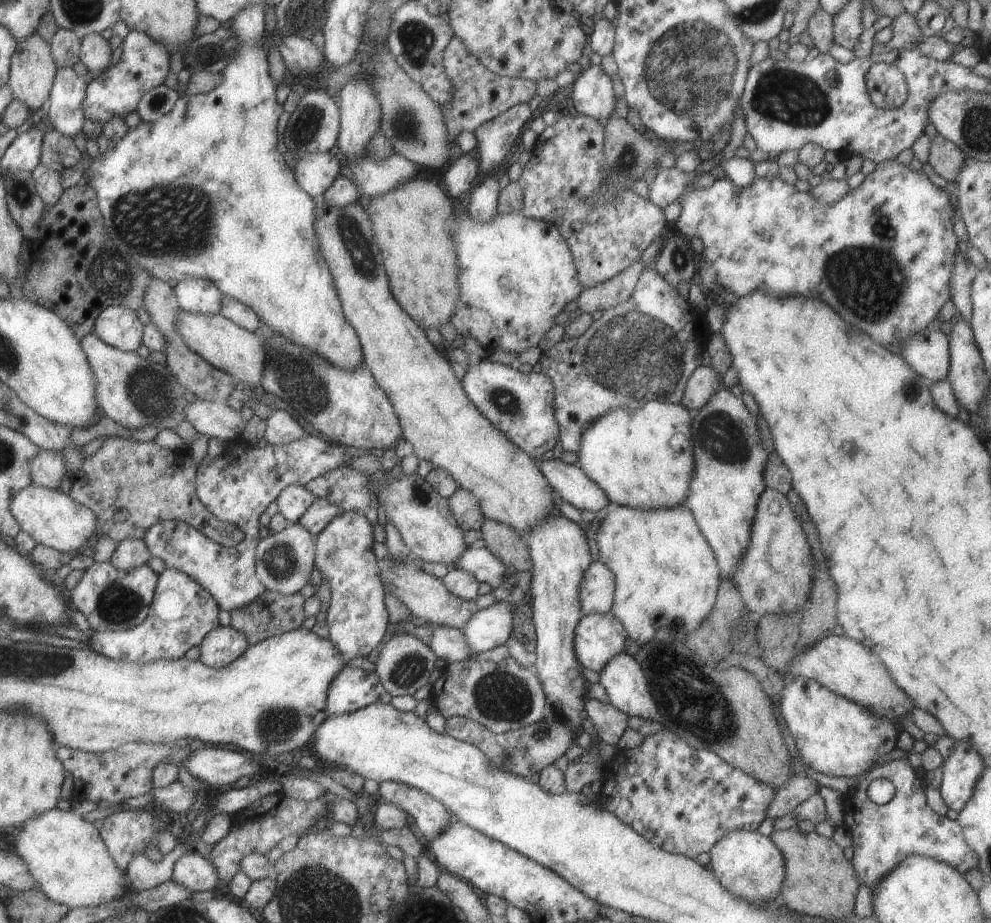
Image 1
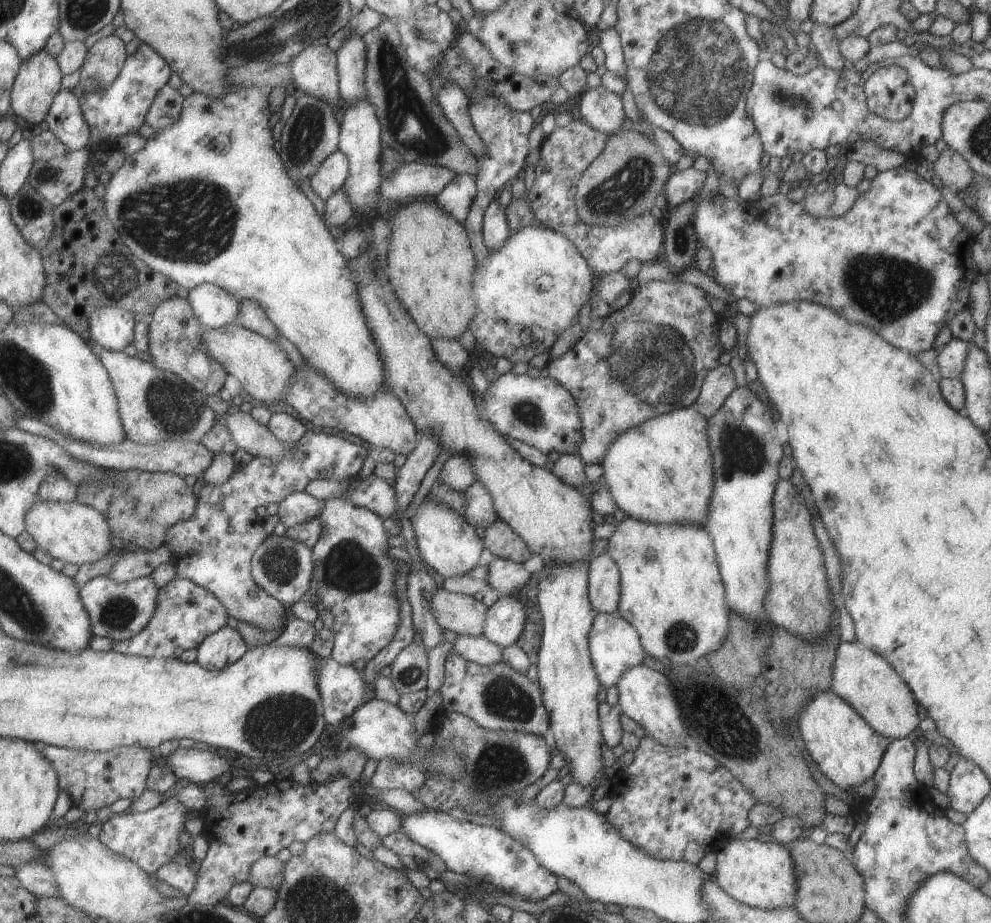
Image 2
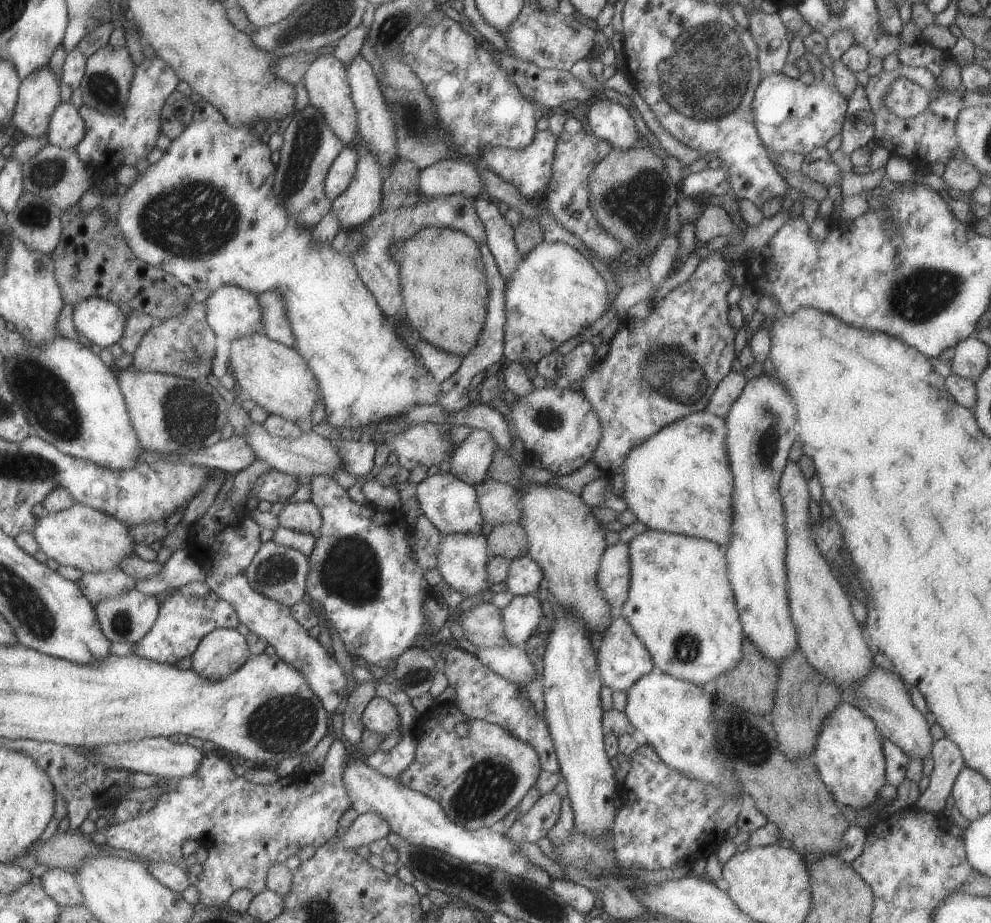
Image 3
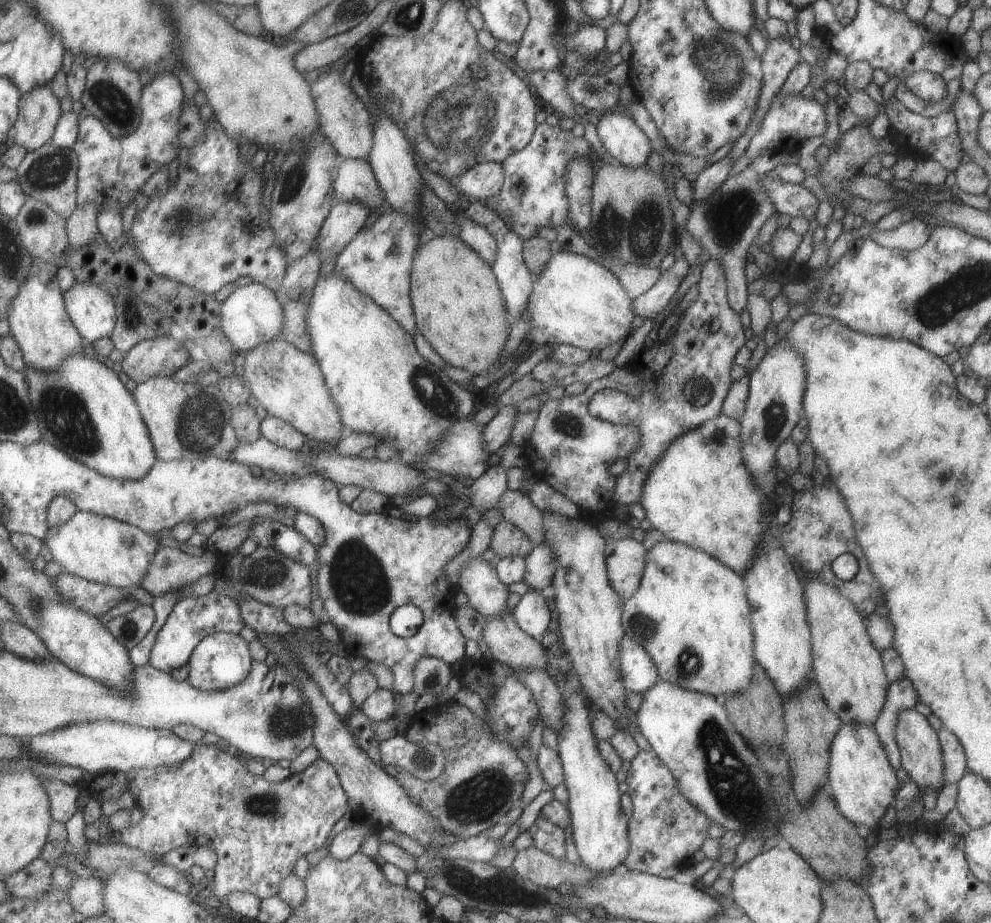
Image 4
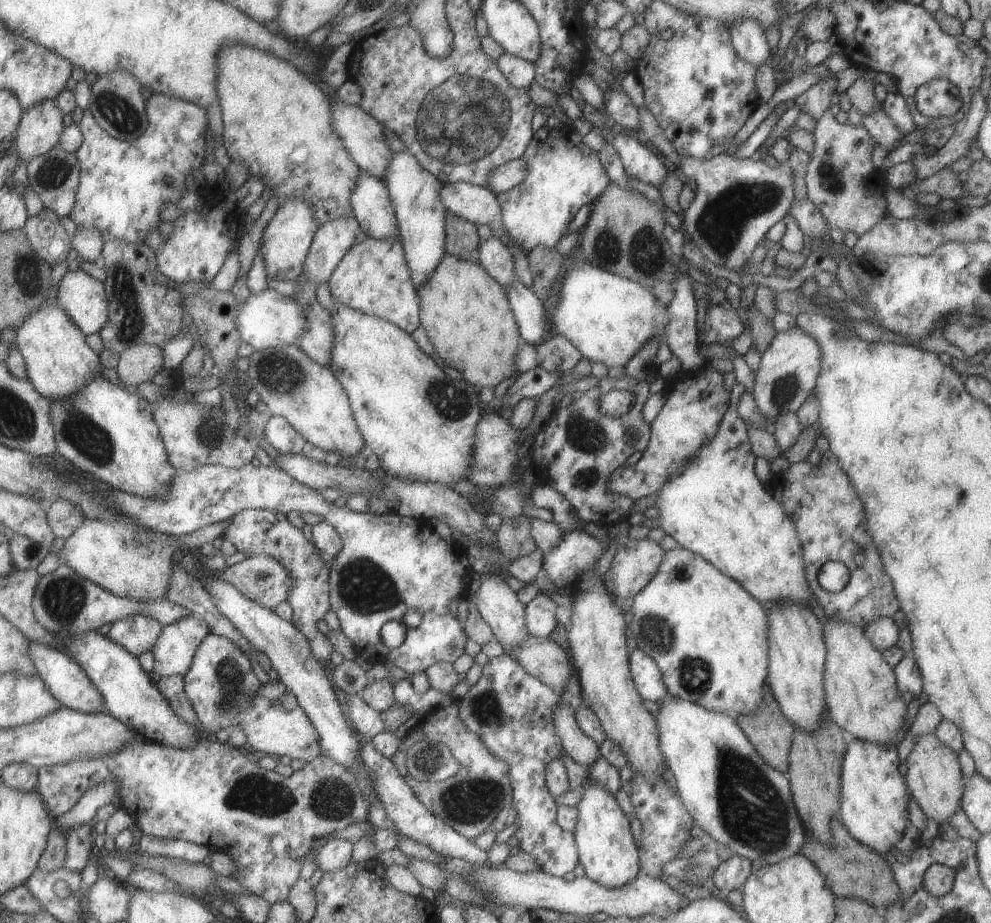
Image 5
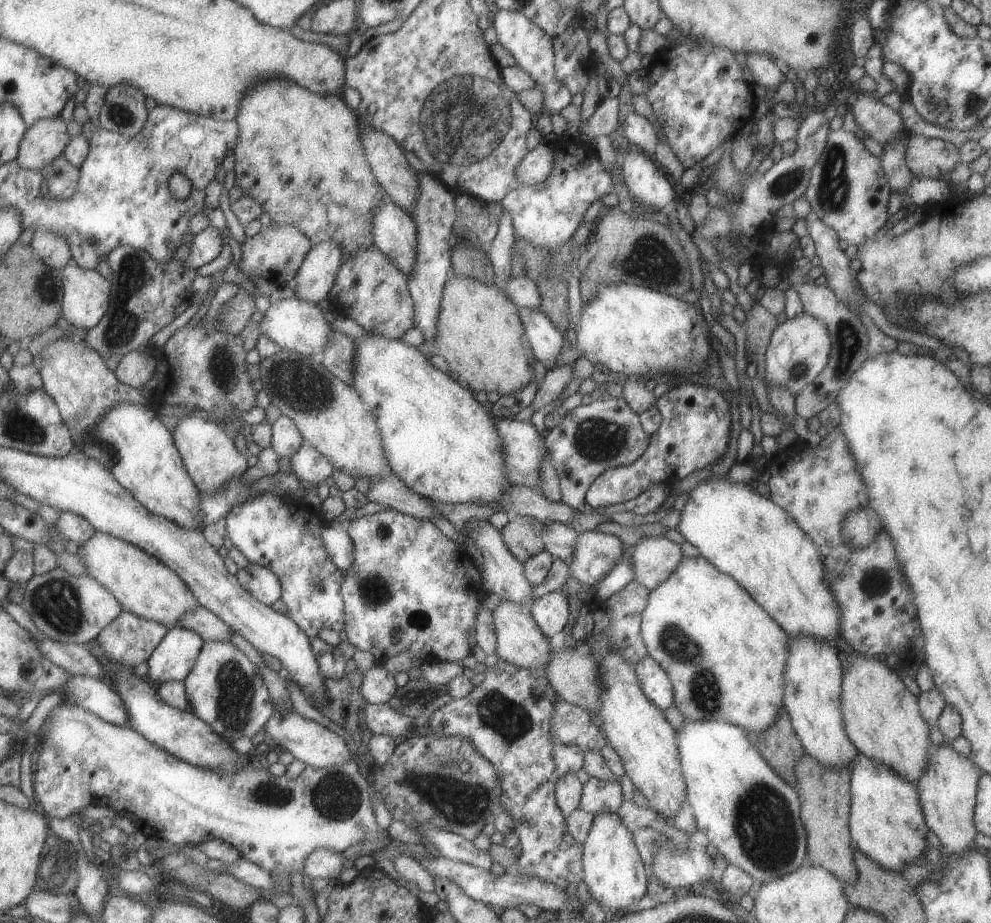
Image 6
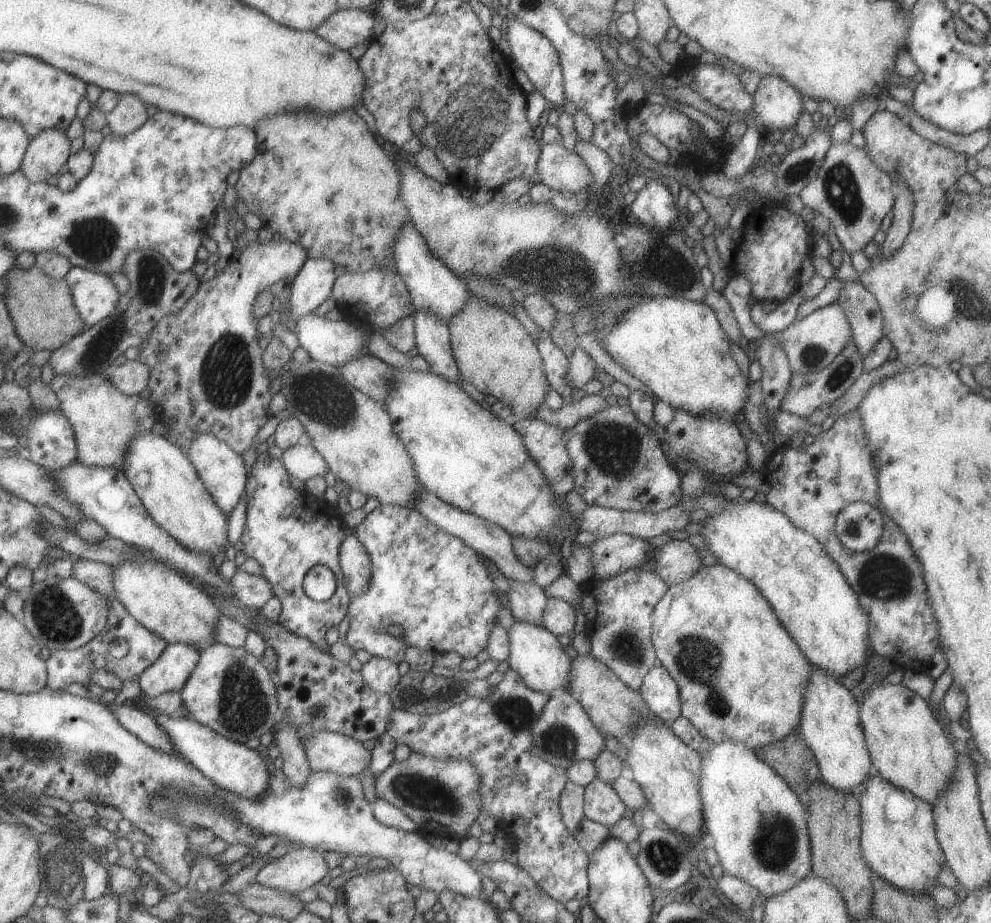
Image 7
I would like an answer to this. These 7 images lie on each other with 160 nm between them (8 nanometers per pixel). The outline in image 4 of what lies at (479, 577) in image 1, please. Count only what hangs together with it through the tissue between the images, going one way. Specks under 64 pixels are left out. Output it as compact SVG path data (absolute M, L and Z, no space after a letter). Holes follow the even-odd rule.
M545 541L535 544L533 550L525 556L524 580L533 591L541 591L552 584L555 568L555 553L553 547Z

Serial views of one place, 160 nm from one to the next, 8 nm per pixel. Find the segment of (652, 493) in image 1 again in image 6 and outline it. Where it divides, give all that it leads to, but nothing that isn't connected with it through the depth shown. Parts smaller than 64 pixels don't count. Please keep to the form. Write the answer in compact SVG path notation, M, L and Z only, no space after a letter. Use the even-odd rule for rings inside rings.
M723 476L716 480L710 478L710 480L703 480L695 486L691 492L688 492L688 497L685 502L685 506L680 511L679 522L675 529L684 540L691 544L693 547L697 548L699 555L702 558L705 558L716 570L719 570L722 574L733 578L753 598L754 602L757 602L766 614L769 614L769 617L781 628L789 638L799 638L799 636L811 636L811 638L819 638L819 640L825 640L829 644L833 644L835 647L835 642L839 640L839 608L835 604L835 598L831 594L831 590L827 588L827 583L824 578L823 564L821 564L821 558L819 558L819 552L817 552L817 546L808 539L805 534L799 529L799 526L795 523L795 520L790 519L790 516L776 506L769 500L769 498L763 498L757 492L753 492L749 485L747 484L738 484L727 482L727 476Z

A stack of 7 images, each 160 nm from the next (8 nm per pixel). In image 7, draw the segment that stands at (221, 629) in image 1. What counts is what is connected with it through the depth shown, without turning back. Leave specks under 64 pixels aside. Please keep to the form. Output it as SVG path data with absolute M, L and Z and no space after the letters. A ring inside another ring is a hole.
M219 642L211 643L198 653L198 661L180 690L185 715L230 741L243 744L252 738L259 739L266 732L273 732L282 720L282 712L278 707L276 688L269 678L269 671L260 659L245 651L243 647L228 647Z

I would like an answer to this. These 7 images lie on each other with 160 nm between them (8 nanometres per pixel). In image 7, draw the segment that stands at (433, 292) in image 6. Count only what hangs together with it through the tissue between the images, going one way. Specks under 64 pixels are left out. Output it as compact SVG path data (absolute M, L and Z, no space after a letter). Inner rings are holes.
M415 312L414 335L418 354L427 361L433 374L461 386L463 380L452 355L448 326L430 312Z

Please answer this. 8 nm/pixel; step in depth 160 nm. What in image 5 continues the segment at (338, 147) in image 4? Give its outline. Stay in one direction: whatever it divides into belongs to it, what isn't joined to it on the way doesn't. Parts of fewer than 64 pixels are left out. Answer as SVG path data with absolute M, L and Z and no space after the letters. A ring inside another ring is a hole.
M336 99L331 103L332 125L347 149L349 156L361 171L383 182L386 168L389 164L392 152L387 144L384 128L370 115L365 114L361 107L348 105Z

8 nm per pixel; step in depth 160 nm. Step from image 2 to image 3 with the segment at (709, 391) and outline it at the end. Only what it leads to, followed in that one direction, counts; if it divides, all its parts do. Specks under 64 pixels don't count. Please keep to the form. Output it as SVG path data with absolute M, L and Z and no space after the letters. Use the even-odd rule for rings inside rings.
M730 371L717 382L717 386L715 386L704 410L709 414L713 414L713 416L724 418L745 384L746 381L741 371Z

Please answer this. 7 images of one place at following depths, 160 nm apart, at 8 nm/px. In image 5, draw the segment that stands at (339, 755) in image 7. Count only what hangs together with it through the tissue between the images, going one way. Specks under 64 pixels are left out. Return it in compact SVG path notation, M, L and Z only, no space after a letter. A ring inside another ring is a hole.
M277 679L274 681L275 684L268 682L261 685L248 710L238 715L242 719L237 729L246 736L245 746L251 746L269 756L287 755L292 760L302 760L304 763L312 761L322 754L317 731L293 693Z

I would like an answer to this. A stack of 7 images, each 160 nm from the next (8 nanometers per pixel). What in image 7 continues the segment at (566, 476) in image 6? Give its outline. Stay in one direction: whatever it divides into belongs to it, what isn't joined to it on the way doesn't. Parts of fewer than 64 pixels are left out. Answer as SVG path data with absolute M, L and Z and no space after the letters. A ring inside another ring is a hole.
M627 405L610 406L585 420L577 422L566 435L566 452L572 462L575 492L588 505L611 507L623 511L658 513L681 503L678 472L666 459L657 436L641 424Z

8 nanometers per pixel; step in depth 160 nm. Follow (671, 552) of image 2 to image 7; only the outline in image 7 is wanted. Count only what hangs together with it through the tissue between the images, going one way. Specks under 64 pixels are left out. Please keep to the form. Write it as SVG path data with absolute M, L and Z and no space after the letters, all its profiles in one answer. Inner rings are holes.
M721 564L703 565L689 580L685 582L668 585L665 594L659 599L651 613L651 638L659 664L671 675L677 684L680 702L680 716L698 730L698 733L709 739L712 743L731 740L743 744L753 754L762 746L770 745L775 741L785 738L793 729L797 729L801 720L801 709L804 705L805 687L808 685L812 666L804 657L801 649L793 642L785 627L779 622L769 603L763 595L754 587L754 584L737 574L734 570Z

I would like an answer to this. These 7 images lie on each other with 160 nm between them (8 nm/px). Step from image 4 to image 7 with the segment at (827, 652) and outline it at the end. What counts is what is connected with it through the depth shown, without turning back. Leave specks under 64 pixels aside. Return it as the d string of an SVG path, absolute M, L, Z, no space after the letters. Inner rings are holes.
M868 679L855 690L855 694L858 692L859 695L865 693L858 704L858 717L874 772L898 789L909 791L927 804L934 805L940 794L949 788L956 772L956 756L959 752L950 744L946 731L935 720L936 715L928 702L907 690L897 679L879 682L871 682L871 679Z

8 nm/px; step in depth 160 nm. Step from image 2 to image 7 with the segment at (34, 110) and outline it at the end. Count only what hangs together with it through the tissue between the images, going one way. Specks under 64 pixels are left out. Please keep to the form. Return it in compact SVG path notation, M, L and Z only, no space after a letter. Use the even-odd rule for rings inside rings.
M42 130L30 139L20 164L20 171L31 182L45 183L47 178L61 170L61 166L71 154L69 142L63 131Z

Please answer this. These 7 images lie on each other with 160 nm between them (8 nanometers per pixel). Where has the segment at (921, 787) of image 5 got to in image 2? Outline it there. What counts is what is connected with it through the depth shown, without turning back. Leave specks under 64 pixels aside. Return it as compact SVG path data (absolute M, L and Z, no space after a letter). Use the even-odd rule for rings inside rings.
M839 642L835 648L829 691L849 704L872 730L891 741L906 738L915 732L919 722L916 717L918 704L909 688L879 654L864 645L861 648L854 642Z

